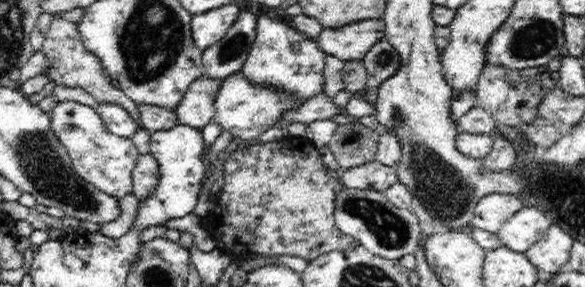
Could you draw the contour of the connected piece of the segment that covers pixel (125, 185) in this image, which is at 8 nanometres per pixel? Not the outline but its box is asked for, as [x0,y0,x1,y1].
[49,101,139,199]

